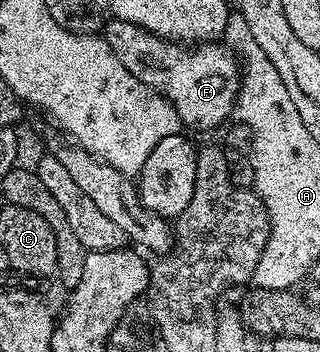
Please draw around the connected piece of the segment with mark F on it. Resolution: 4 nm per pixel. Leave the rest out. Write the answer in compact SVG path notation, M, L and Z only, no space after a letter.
M116 18L106 25L105 39L118 51L121 66L125 66L137 82L165 97L173 110L177 110L184 129L200 128L207 132L232 119L239 98L241 64L230 48L219 42L188 47L186 43L167 40L133 22Z

